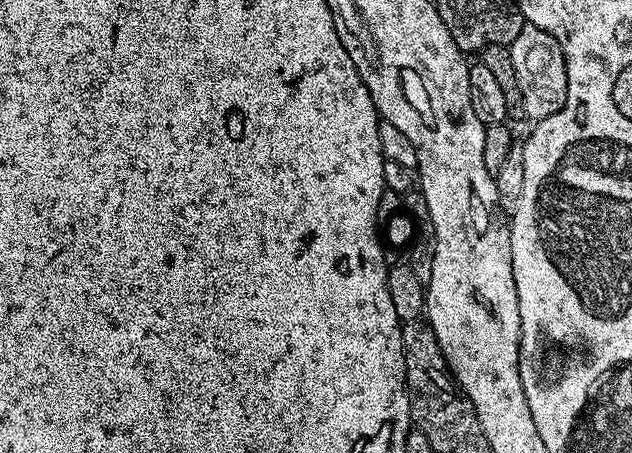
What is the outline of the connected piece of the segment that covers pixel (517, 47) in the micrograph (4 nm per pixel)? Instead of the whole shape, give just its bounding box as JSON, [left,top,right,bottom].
[508,23,566,121]

